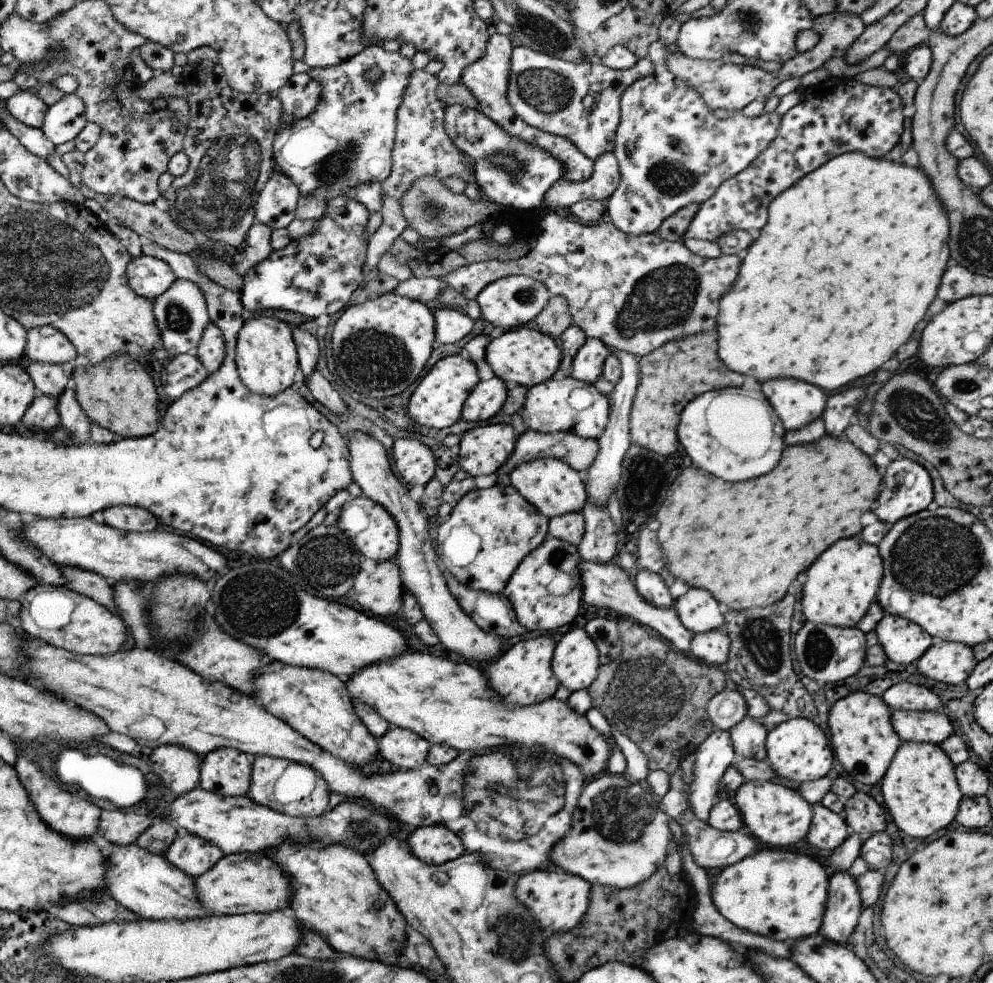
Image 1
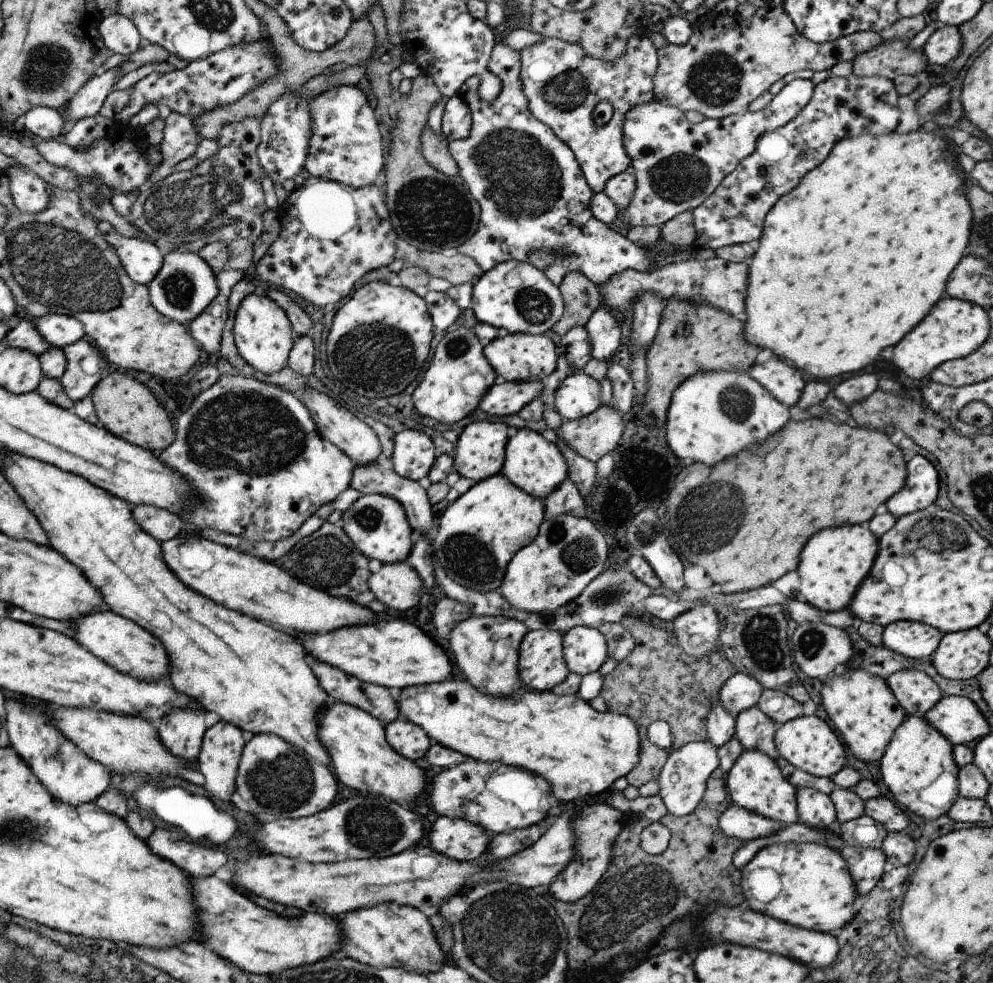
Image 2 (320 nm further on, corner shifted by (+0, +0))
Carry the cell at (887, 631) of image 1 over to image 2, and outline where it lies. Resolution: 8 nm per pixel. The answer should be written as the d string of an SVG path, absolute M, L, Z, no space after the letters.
M898 621L883 627L882 645L909 659L930 658L944 636L940 629L920 621Z

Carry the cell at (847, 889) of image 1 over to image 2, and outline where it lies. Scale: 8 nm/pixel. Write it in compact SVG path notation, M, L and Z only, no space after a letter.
M846 845L840 851L859 895L868 894L881 882L887 863L886 854L881 848Z

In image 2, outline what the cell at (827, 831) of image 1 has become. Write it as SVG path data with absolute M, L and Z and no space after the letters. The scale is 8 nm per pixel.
M806 787L797 790L796 800L800 823L817 829L837 826L835 806L829 794Z

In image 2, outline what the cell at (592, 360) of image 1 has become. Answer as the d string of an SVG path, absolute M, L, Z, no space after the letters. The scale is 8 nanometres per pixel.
M606 306L598 307L585 324L591 340L591 356L610 362L622 341L622 317Z

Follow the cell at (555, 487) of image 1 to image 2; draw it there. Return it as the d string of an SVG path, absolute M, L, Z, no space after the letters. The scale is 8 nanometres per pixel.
M528 428L518 429L508 439L505 448L504 466L501 472L520 490L545 500L547 494L568 477L568 467L560 449L548 434L538 433Z

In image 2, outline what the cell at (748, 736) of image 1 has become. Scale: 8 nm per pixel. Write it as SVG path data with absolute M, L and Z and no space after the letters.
M757 705L743 710L737 717L735 717L735 736L741 740L743 747L745 749L764 751L774 760L779 757L779 752L774 742L776 729L776 723L769 716L766 716Z

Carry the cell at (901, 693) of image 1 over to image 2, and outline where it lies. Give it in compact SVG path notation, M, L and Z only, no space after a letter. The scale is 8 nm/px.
M918 669L896 671L885 681L908 715L925 716L944 696L933 678Z

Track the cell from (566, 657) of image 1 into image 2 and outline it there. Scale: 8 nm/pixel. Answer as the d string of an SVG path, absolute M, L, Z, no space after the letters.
M582 625L571 628L563 635L563 653L571 672L582 677L598 671L609 658L604 635L598 629Z

